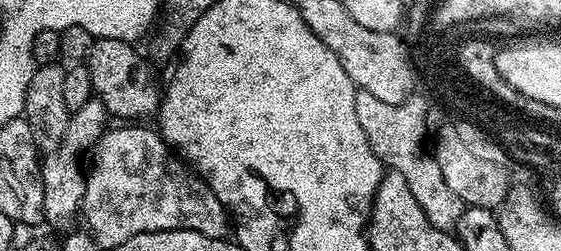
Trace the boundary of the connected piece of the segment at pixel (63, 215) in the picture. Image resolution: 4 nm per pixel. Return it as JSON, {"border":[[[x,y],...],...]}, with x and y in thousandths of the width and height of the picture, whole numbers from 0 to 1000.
{"border":[[[162,390],[143,422],[143,438],[125,450],[125,494],[118,526],[102,562],[103,594],[89,625],[73,641],[75,753],[78,757],[78,805],[75,809],[75,857],[80,888],[98,892],[111,908],[130,861],[141,857],[153,753],[153,685],[139,657],[139,618],[144,606],[159,610],[184,526],[191,522],[193,450],[185,406],[173,390]]]}

